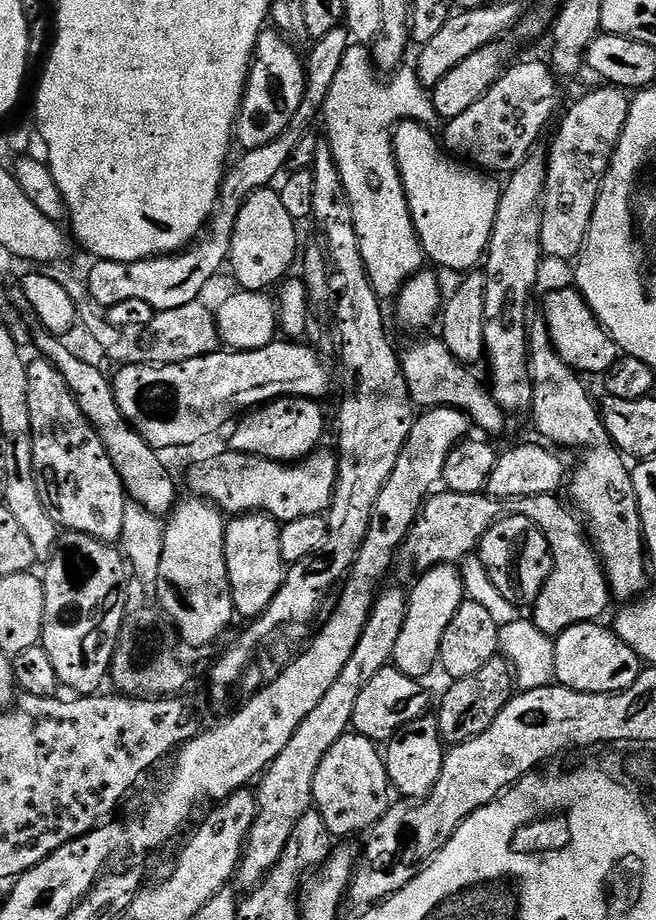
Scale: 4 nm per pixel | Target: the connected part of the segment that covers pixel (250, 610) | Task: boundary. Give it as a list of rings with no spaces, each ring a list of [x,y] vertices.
[[[264,512],[236,514],[224,525],[224,557],[226,558],[228,577],[230,578],[230,590],[234,598],[236,616],[240,618],[245,616],[245,621],[255,620],[256,617],[261,616],[268,609],[274,594],[278,594],[278,590],[284,581],[286,565],[280,549],[281,527],[281,521],[275,520],[273,516],[268,516]]]

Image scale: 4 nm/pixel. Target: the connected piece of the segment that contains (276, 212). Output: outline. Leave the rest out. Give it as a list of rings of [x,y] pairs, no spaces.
[[[275,187],[259,189],[246,198],[237,216],[232,248],[228,256],[230,268],[232,266],[232,272],[240,283],[237,285],[243,291],[267,293],[275,289],[291,273],[288,271],[291,270],[295,260],[297,263],[298,249],[301,247],[296,228],[298,222],[290,218],[286,206],[282,206],[282,198]]]

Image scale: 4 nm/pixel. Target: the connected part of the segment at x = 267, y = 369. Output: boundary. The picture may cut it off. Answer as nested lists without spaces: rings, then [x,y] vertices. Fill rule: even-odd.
[[[277,338],[258,350],[221,350],[202,358],[190,358],[190,362],[126,364],[115,371],[116,376],[114,372],[111,382],[118,410],[122,410],[124,417],[138,434],[142,434],[144,441],[157,450],[188,448],[214,435],[219,428],[227,429],[241,414],[271,404],[273,400],[299,398],[323,401],[323,396],[332,388],[332,372],[324,365],[323,358],[314,349],[307,348],[304,342],[293,342],[288,338]]]

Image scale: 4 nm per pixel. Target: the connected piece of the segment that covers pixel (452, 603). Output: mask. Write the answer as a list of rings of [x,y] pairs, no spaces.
[[[436,564],[417,577],[418,582],[409,591],[406,622],[398,636],[393,665],[407,677],[426,679],[440,658],[442,637],[447,626],[458,612],[458,606],[464,603],[464,579],[460,568],[453,564]]]

